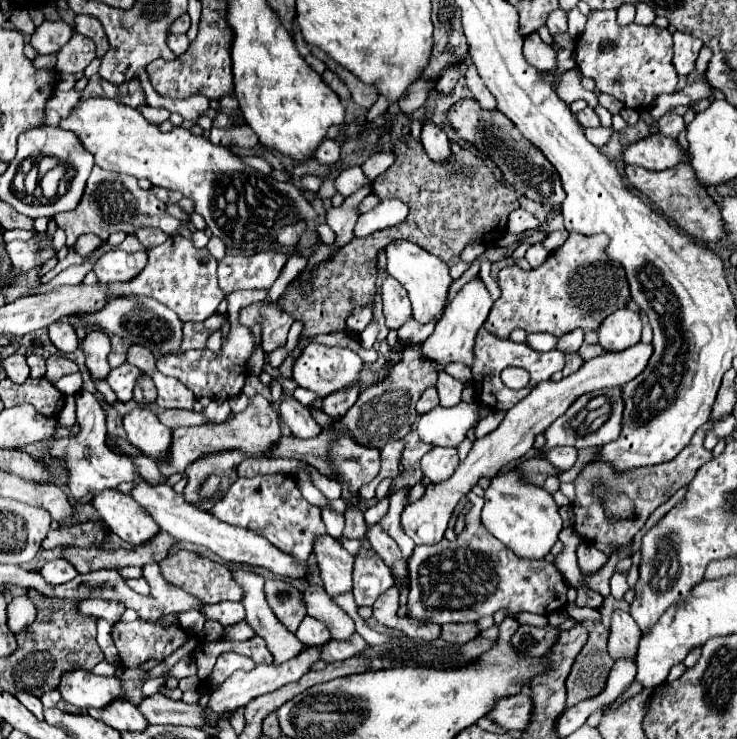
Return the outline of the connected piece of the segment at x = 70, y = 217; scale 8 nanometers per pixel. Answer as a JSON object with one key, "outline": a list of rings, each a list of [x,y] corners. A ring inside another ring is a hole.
{"outline":[[[94,165],[94,169],[92,169],[92,175],[86,183],[86,189],[84,189],[84,195],[82,195],[78,207],[68,213],[58,213],[54,217],[54,221],[60,229],[64,229],[66,237],[68,237],[68,249],[72,249],[78,235],[82,235],[82,233],[94,233],[106,241],[108,235],[114,231],[134,233],[134,231],[150,225],[150,227],[160,227],[164,233],[174,237],[174,235],[178,235],[178,229],[184,225],[184,221],[166,215],[164,203],[158,201],[150,191],[140,189],[138,181],[134,177],[104,171],[98,165]]]}

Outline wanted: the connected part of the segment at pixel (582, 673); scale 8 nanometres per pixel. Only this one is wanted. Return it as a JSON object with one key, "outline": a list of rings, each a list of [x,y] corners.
{"outline":[[[586,621],[584,627],[588,629],[588,643],[578,653],[572,665],[572,671],[566,679],[568,707],[602,691],[606,677],[610,673],[610,667],[614,665],[606,647],[608,629],[604,629],[602,623],[592,623],[592,621]]]}

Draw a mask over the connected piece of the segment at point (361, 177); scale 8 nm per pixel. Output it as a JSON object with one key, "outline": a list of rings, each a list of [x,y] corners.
{"outline":[[[350,167],[350,169],[344,169],[340,175],[338,175],[338,179],[336,179],[336,189],[344,195],[344,197],[348,197],[348,195],[352,195],[352,193],[356,193],[358,189],[362,189],[362,187],[372,187],[372,179],[368,179],[366,175],[364,175],[364,171],[362,171],[362,167]]]}

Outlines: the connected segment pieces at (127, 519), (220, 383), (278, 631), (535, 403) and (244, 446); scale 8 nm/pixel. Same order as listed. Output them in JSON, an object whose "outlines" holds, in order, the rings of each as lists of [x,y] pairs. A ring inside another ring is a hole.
{"outlines":[[[[104,489],[92,495],[90,505],[104,519],[104,523],[126,543],[140,545],[154,537],[160,529],[154,519],[130,495],[114,489]]],[[[240,289],[240,291],[232,291],[226,295],[226,301],[228,301],[228,321],[230,321],[230,335],[228,339],[224,341],[222,345],[222,351],[218,355],[214,355],[212,351],[208,349],[196,349],[196,351],[186,351],[182,355],[164,355],[156,361],[156,367],[160,373],[164,375],[172,375],[176,377],[178,381],[182,381],[184,385],[190,387],[190,391],[196,395],[196,397],[210,397],[210,399],[216,399],[216,401],[226,401],[234,395],[238,395],[244,387],[244,381],[246,381],[246,373],[244,373],[244,367],[248,357],[254,353],[254,347],[256,347],[256,339],[254,339],[254,333],[248,329],[248,327],[242,327],[238,323],[238,311],[250,303],[256,303],[256,301],[262,301],[268,297],[268,289]]],[[[230,569],[230,575],[244,589],[242,603],[246,607],[246,621],[256,635],[266,641],[270,653],[274,655],[274,663],[288,661],[302,653],[304,645],[274,617],[268,607],[264,599],[264,577],[246,569]]],[[[636,343],[636,345],[632,345],[632,347],[624,349],[624,351],[612,351],[612,353],[604,353],[600,357],[594,357],[590,361],[584,361],[584,365],[576,373],[564,377],[562,381],[538,383],[528,397],[518,401],[506,413],[506,417],[498,425],[498,429],[494,429],[486,437],[474,441],[474,447],[468,453],[466,461],[462,461],[458,465],[458,469],[454,471],[454,475],[450,479],[440,481],[440,483],[430,483],[420,501],[404,507],[404,511],[402,511],[404,533],[408,537],[412,537],[416,545],[434,545],[434,543],[438,543],[444,537],[444,531],[448,527],[452,509],[478,483],[480,477],[490,477],[492,479],[504,465],[508,465],[508,463],[512,463],[516,459],[522,459],[532,449],[534,437],[538,433],[544,433],[544,429],[554,419],[564,415],[568,405],[572,401],[576,401],[580,395],[592,393],[592,391],[602,391],[602,389],[608,389],[608,387],[622,387],[630,379],[640,375],[644,371],[650,355],[652,355],[652,345]]],[[[256,395],[250,399],[250,405],[246,411],[232,415],[224,423],[208,423],[202,427],[178,427],[172,431],[172,443],[170,451],[166,453],[164,461],[156,461],[162,475],[170,477],[174,473],[184,473],[186,465],[190,461],[196,461],[202,453],[218,453],[222,449],[242,449],[246,455],[266,457],[266,451],[270,445],[274,445],[274,439],[280,437],[280,421],[278,413],[272,409],[270,401],[262,395]]]]}

